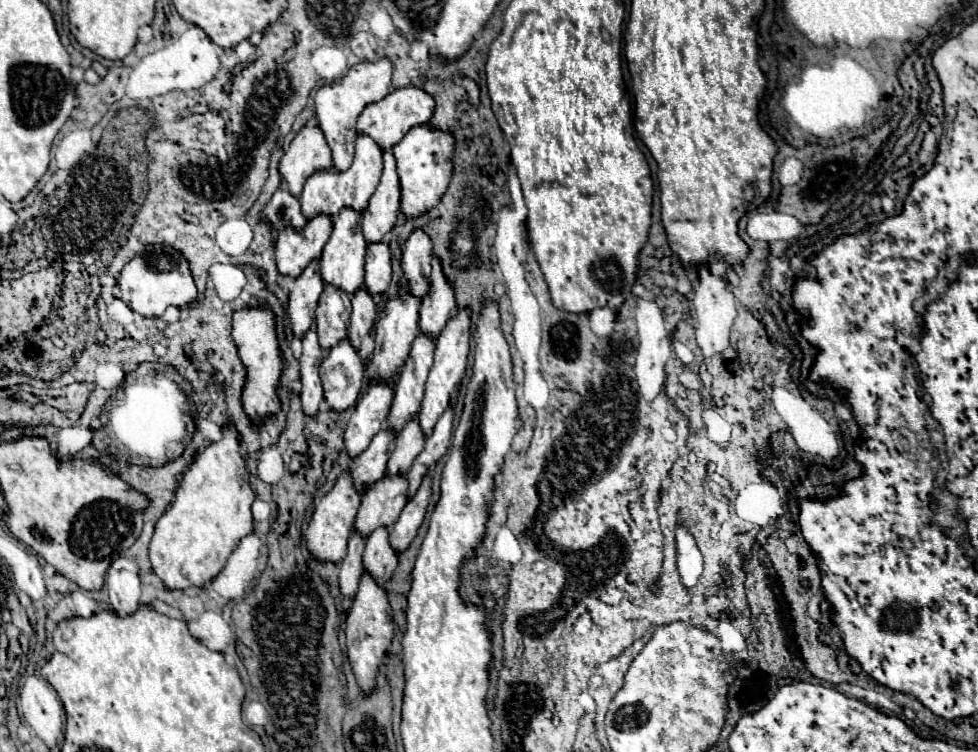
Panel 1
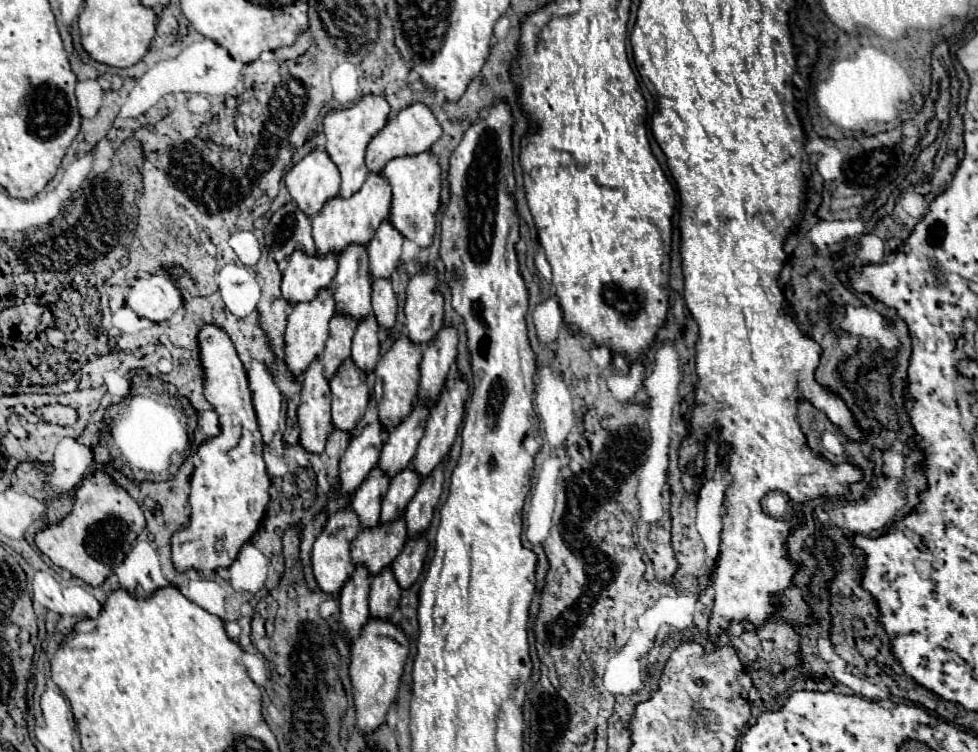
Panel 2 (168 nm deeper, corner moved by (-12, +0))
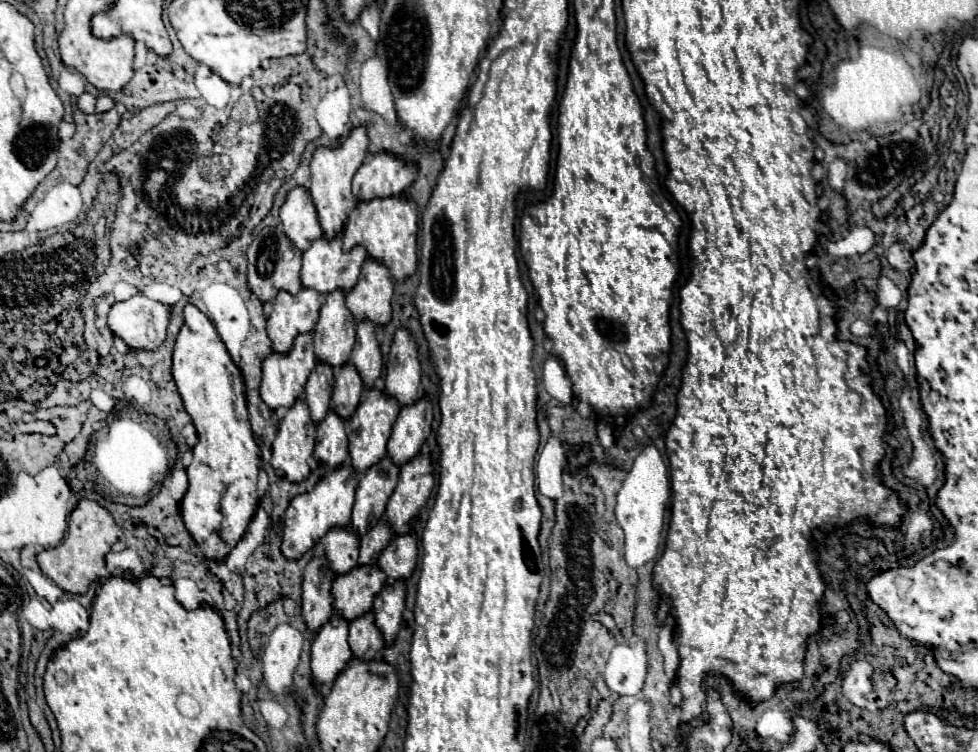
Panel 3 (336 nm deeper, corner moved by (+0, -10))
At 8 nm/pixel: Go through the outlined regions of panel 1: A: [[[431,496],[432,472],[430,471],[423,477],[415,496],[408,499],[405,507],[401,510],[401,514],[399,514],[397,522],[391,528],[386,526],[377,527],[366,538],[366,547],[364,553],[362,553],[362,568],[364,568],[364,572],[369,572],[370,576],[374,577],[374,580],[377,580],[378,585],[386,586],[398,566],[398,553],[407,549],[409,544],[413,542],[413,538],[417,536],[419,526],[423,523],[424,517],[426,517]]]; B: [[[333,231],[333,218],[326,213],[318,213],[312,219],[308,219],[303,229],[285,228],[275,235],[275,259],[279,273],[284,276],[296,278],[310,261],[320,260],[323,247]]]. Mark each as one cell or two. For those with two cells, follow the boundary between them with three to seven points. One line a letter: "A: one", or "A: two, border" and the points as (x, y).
A: two, border (389, 528), (389, 542), (397, 554)
B: one

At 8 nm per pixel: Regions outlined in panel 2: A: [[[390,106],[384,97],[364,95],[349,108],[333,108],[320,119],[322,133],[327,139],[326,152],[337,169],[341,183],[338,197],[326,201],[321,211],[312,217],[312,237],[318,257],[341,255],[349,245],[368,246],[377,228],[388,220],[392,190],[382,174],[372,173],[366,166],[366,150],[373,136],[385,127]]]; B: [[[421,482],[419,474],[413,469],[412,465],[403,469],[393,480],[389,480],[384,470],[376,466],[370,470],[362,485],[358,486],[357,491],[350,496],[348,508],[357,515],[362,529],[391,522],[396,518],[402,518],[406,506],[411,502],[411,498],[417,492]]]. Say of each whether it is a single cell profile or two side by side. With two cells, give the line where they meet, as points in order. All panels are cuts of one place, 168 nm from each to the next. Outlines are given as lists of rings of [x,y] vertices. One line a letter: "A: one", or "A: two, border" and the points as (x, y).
A: two, border (370, 172), (361, 187), (353, 194), (347, 197), (338, 196)
B: two, border (390, 480), (381, 502), (378, 519), (381, 522)

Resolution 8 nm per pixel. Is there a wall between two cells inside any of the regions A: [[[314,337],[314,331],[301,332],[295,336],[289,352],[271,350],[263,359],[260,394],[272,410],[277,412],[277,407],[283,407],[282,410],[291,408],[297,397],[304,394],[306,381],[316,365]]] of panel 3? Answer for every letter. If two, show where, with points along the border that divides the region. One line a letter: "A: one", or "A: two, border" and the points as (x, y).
A: one

